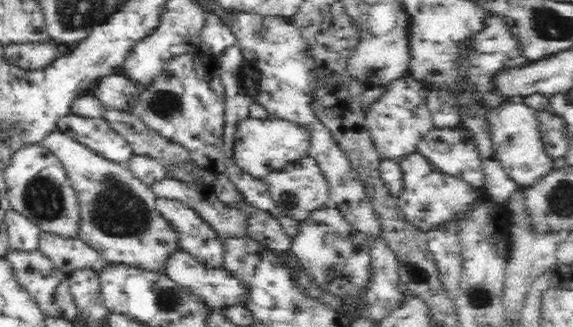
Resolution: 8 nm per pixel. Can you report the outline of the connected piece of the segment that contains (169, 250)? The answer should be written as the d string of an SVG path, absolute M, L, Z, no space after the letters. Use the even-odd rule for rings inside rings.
M58 129L48 132L39 144L44 149L48 149L48 153L62 164L66 176L75 191L78 192L78 207L82 212L82 225L80 225L77 236L98 249L110 264L126 263L138 268L150 269L158 274L166 273L171 257L182 252L183 248L180 234L174 224L156 208L159 197L152 191L152 188L142 181L142 178L136 177L127 164L118 164L98 155L89 146L76 141L72 136Z

